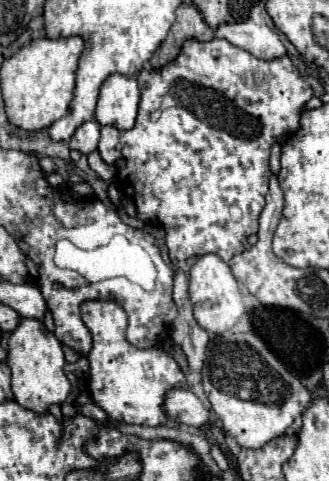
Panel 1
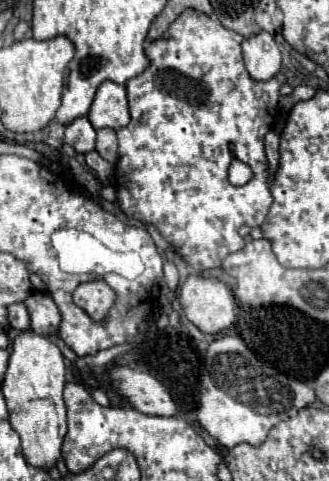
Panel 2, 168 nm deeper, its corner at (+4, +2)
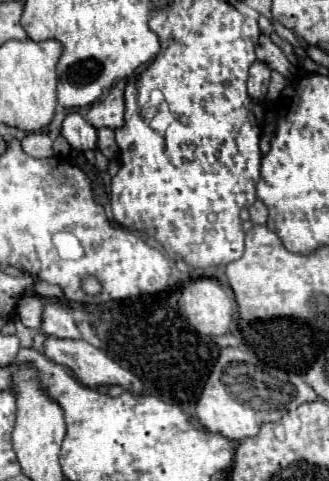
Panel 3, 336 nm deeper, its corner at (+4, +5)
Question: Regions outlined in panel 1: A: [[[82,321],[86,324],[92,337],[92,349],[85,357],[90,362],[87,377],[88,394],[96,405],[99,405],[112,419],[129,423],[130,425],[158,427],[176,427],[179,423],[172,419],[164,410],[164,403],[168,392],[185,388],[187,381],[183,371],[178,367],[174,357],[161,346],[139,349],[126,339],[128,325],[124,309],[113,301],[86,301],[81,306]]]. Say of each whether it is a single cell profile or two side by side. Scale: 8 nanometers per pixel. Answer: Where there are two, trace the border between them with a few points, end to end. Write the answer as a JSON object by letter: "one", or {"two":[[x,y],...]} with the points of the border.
{"A":"one"}

